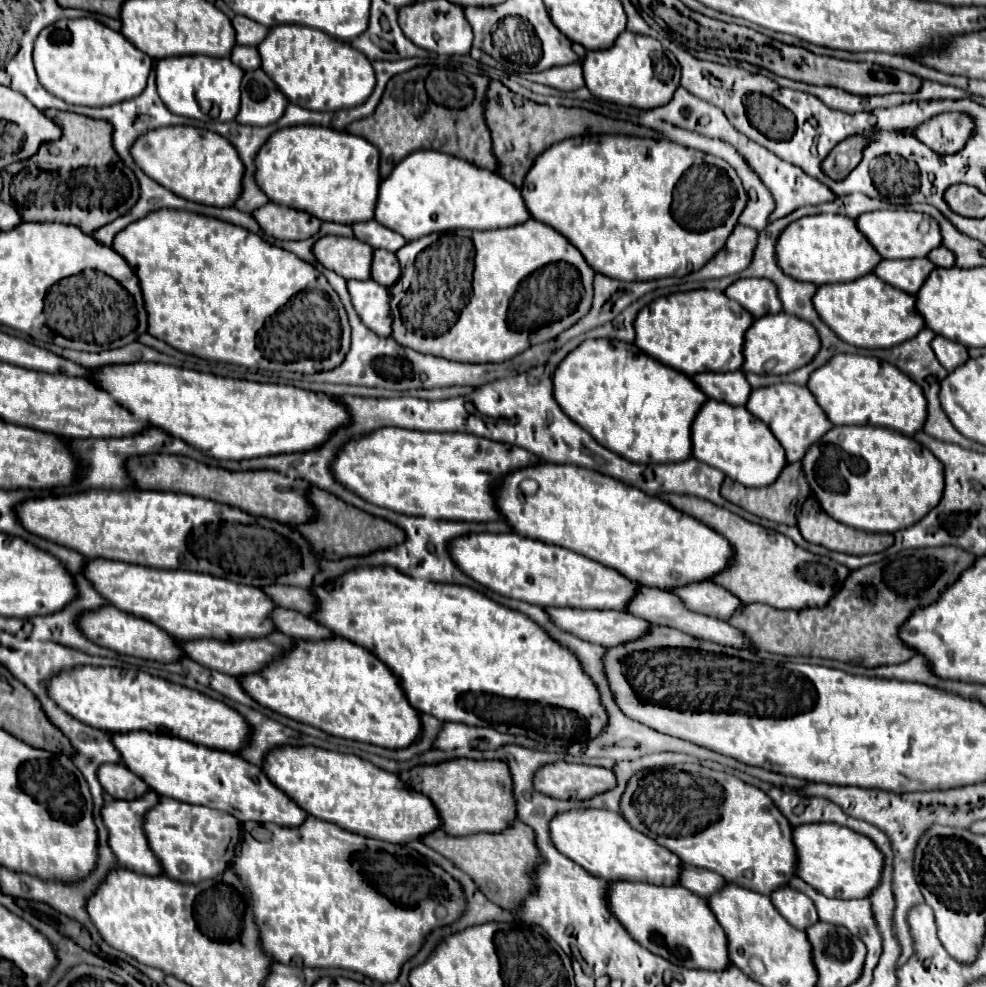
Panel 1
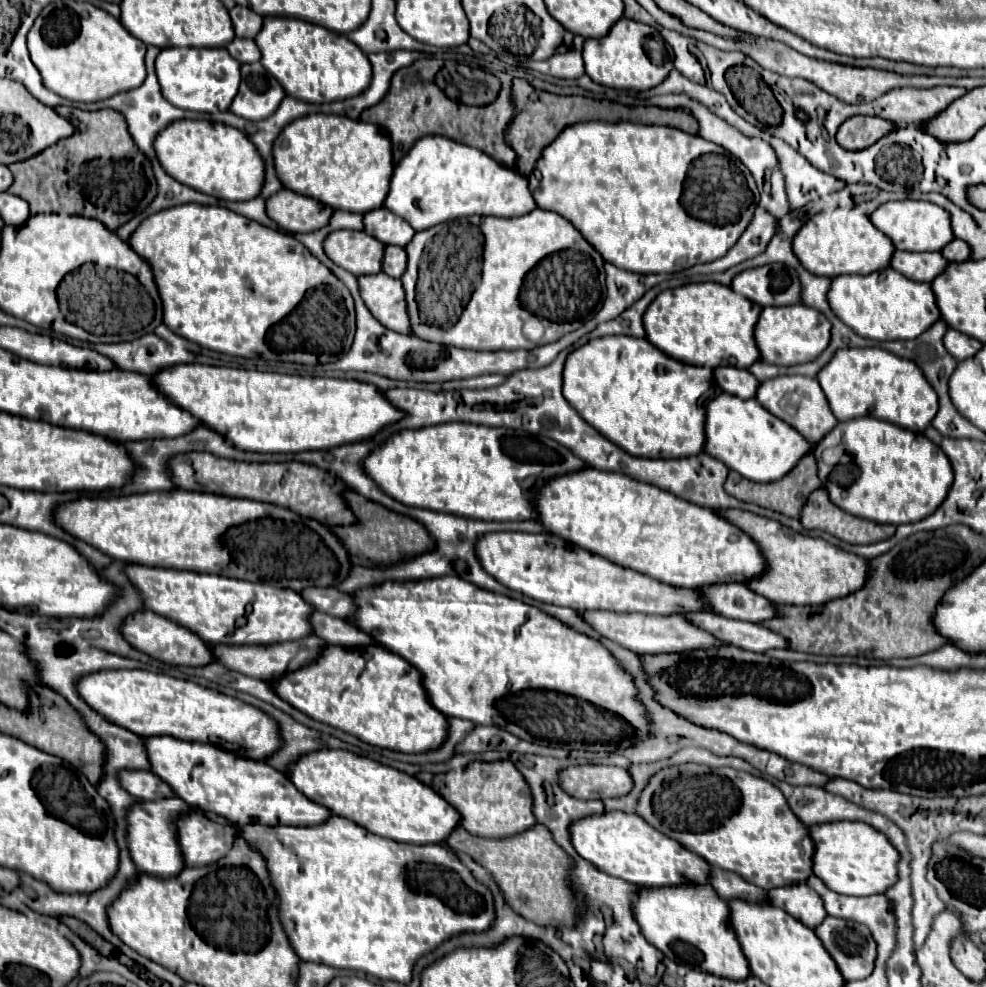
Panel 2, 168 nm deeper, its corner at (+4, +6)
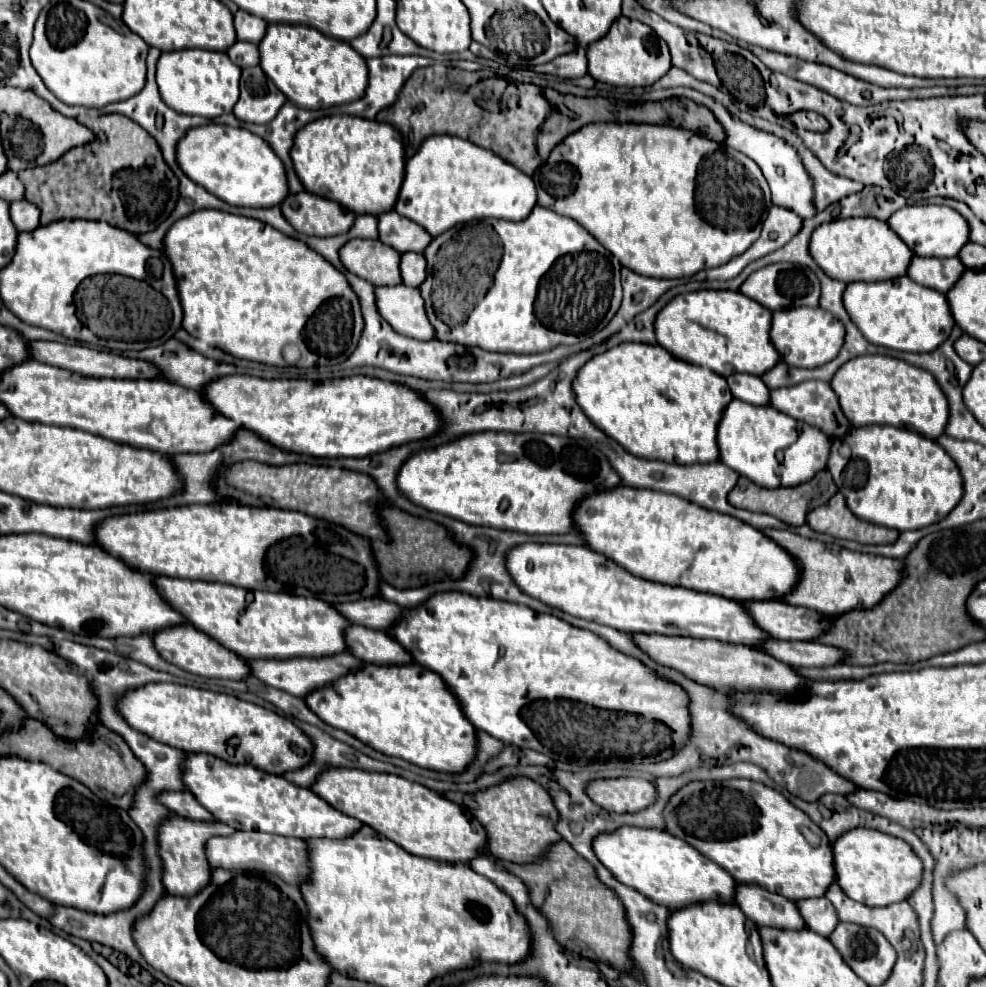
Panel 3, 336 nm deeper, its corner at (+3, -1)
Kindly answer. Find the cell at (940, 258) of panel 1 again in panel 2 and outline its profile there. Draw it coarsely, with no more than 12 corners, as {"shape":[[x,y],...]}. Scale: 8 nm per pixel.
{"shape":[[960,239],[950,241],[940,253],[948,261],[966,261],[970,249]]}

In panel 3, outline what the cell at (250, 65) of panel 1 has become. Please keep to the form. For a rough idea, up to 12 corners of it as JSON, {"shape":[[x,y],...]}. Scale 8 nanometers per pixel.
{"shape":[[235,42],[227,50],[239,68],[259,64],[257,44]]}

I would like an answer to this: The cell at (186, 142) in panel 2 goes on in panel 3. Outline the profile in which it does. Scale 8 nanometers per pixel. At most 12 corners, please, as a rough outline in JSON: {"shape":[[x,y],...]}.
{"shape":[[191,128],[177,160],[233,206],[279,206],[285,166],[261,136]]}

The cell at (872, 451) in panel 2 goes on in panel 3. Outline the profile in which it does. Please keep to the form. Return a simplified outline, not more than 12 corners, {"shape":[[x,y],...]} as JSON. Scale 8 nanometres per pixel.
{"shape":[[895,426],[853,428],[829,470],[849,510],[899,532],[963,496],[953,458]]}

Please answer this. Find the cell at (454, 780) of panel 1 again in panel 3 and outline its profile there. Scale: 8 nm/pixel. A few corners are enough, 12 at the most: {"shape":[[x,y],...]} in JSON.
{"shape":[[529,778],[463,804],[505,862],[535,862],[561,840],[551,796]]}

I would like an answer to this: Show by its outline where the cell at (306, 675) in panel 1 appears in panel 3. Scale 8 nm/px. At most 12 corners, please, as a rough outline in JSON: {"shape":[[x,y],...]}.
{"shape":[[365,664],[305,702],[387,756],[461,774],[475,726],[421,664]]}

